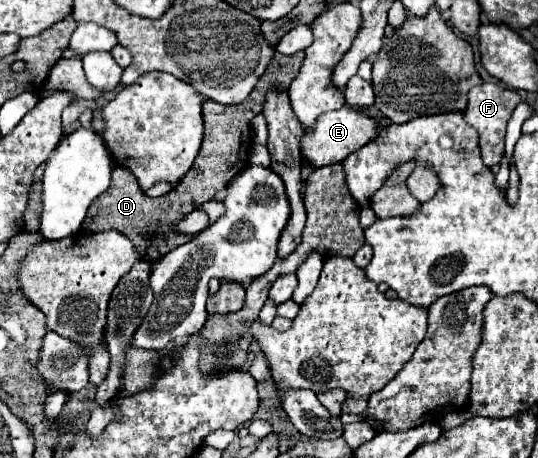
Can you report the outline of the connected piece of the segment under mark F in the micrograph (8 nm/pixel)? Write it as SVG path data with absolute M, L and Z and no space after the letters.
M482 84L468 92L468 106L464 110L464 120L478 130L478 146L482 154L482 162L486 166L496 166L500 162L500 156L504 152L504 134L506 134L506 122L510 120L512 110L520 102L520 94L516 90L500 90L496 84Z

